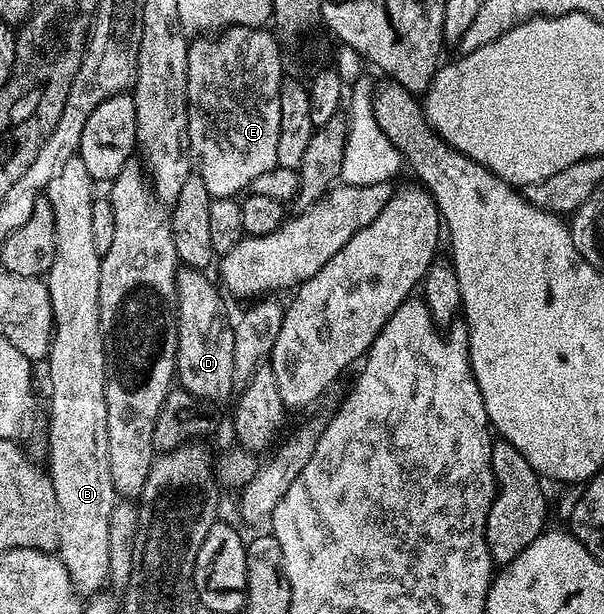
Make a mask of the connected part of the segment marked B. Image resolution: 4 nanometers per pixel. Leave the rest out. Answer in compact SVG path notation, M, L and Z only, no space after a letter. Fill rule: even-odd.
M80 154L67 158L59 166L55 178L46 186L43 196L51 202L51 210L55 210L55 262L51 262L47 273L49 285L49 297L53 307L53 341L49 347L47 365L49 364L49 440L47 439L47 475L55 486L55 502L59 506L59 542L57 552L71 578L74 588L82 597L88 598L102 591L109 583L108 576L108 530L112 508L116 506L119 499L117 491L111 482L111 466L107 458L107 394L105 393L105 333L101 330L101 315L99 314L99 270L101 269L101 258L99 250L95 250L95 229L91 226L91 210L95 199L95 181L91 173L87 171L87 165L83 163Z

